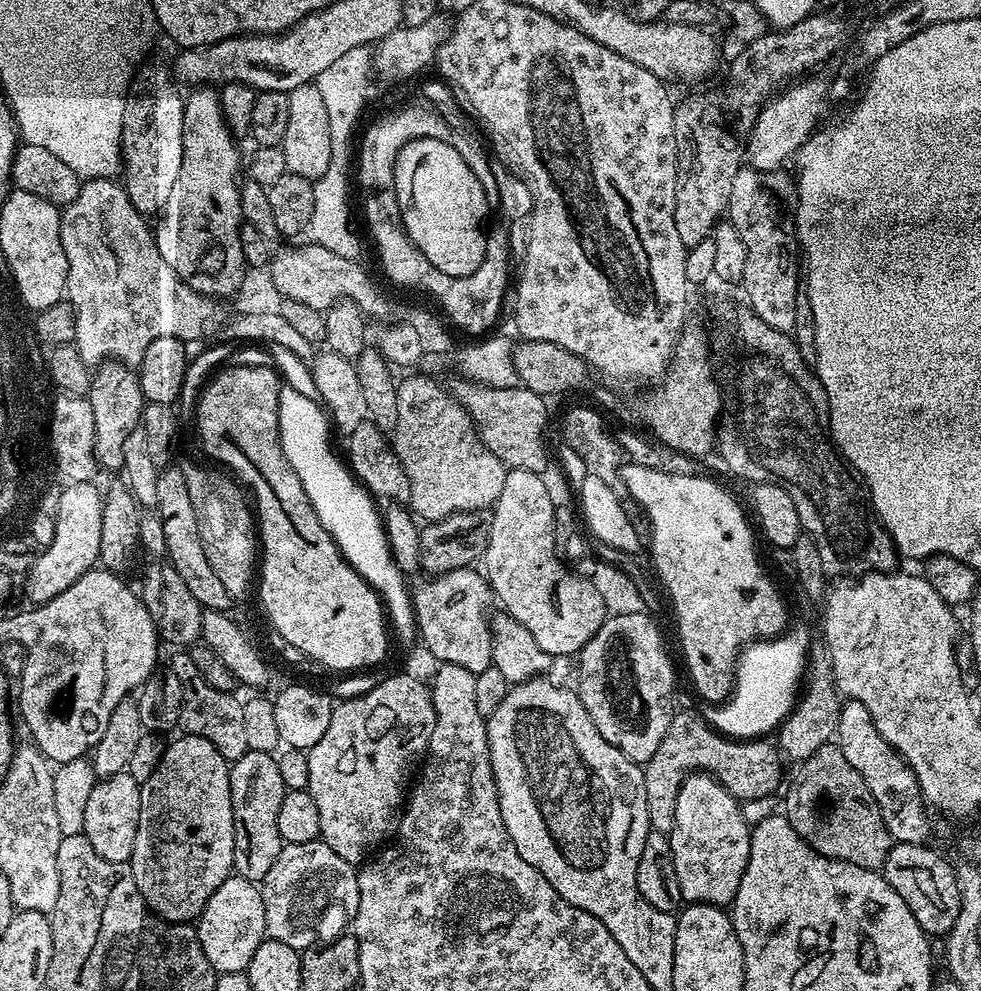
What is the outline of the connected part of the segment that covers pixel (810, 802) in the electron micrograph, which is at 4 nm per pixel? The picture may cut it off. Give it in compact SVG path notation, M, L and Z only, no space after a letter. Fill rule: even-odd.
M832 742L823 744L810 758L799 765L796 781L788 788L788 797L784 800L783 815L787 816L790 826L802 837L818 854L831 860L850 862L854 866L883 869L890 850L893 846L890 830L886 830L886 822L882 822L882 810L878 810L878 802L874 802L874 794L870 794L870 786L862 782L862 774L846 762L846 754Z

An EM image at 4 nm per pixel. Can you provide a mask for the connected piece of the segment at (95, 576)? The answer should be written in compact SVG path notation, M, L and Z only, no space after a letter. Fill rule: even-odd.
M103 566L93 567L53 600L33 607L33 612L14 617L8 624L14 638L26 650L26 666L18 677L20 712L32 735L29 736L31 743L53 765L69 764L72 760L87 757L105 733L114 708L129 694L135 693L157 667L155 624L141 597L120 580L117 573Z

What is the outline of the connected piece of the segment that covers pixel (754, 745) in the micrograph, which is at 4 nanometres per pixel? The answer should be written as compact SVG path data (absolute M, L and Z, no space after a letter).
M677 711L672 717L670 726L666 730L666 738L662 738L662 746L643 765L646 778L646 814L648 815L648 827L654 832L671 832L674 822L674 810L678 802L678 790L685 776L699 771L707 772L716 777L728 793L735 796L741 802L747 800L764 800L772 796L780 788L780 764L782 756L777 745L772 744L768 738L735 739L717 731L707 719L699 720L692 712Z

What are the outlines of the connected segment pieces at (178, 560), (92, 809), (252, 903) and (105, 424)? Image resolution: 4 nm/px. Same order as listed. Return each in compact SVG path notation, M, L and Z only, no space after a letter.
M183 467L159 469L160 477L158 478L158 502L154 509L155 515L159 517L162 534L164 535L162 547L168 551L166 556L167 563L171 564L174 570L178 572L183 582L186 582L187 589L198 600L201 607L209 612L228 612L234 599L231 594L226 592L226 587L222 586L221 580L214 574L213 567L209 565L209 559L203 550L201 535L198 534L197 518L194 515L193 505L190 502L190 493L186 491L186 478L184 477Z
M126 770L113 776L97 779L95 786L90 790L90 799L86 801L86 818L84 819L83 836L106 858L106 862L128 864L134 850L134 834L138 834L138 818L140 817L140 790L141 785Z
M230 874L204 903L195 929L210 966L219 974L248 969L250 958L254 958L254 950L258 950L266 938L265 926L266 914L259 887L253 881Z
M106 360L91 373L86 397L94 412L95 459L101 465L112 464L115 460L117 463L121 459L129 432L138 427L144 414L146 401L140 389L140 377L129 365L118 360Z

